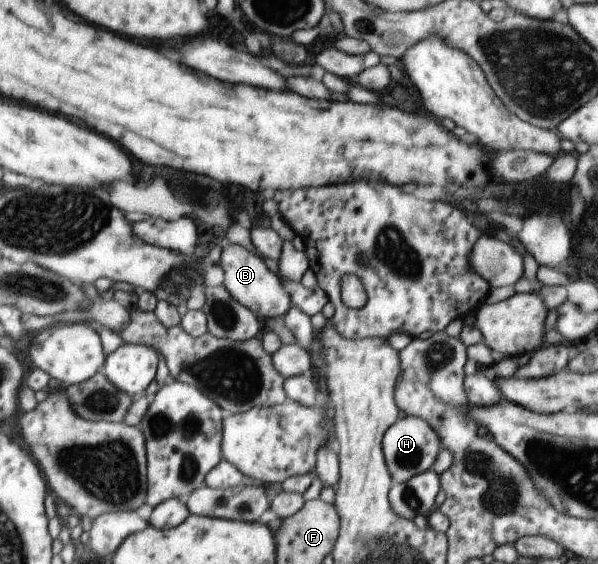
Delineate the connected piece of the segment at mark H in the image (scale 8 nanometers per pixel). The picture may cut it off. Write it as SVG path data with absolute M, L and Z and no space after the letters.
M410 415L398 419L385 435L385 456L394 481L406 483L410 478L416 478L418 474L426 473L434 465L442 445L443 441L436 429L422 417Z

